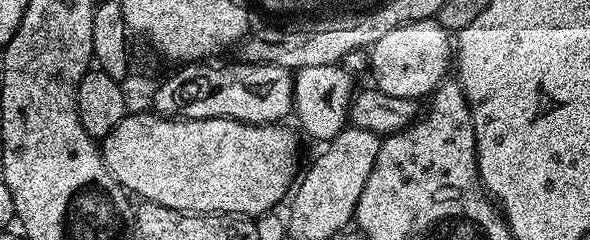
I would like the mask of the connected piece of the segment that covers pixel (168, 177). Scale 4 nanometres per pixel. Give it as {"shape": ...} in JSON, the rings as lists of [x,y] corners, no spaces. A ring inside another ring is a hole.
{"shape":[[[154,111],[148,113],[128,112],[127,116],[121,119],[121,123],[117,123],[117,127],[113,127],[113,131],[109,131],[109,135],[102,138],[101,152],[105,167],[109,167],[109,175],[113,175],[113,179],[117,179],[117,183],[126,189],[128,194],[135,193],[144,202],[152,201],[161,207],[169,207],[176,209],[182,213],[197,213],[200,215],[238,215],[248,219],[258,219],[264,213],[272,212],[276,208],[275,204],[282,199],[283,196],[292,192],[293,186],[297,181],[297,174],[300,172],[299,167],[299,137],[300,134],[294,128],[286,129],[286,124],[272,123],[270,125],[246,125],[244,121],[234,121],[233,119],[225,119],[218,117],[217,119],[189,119],[188,117],[161,117]]]}

